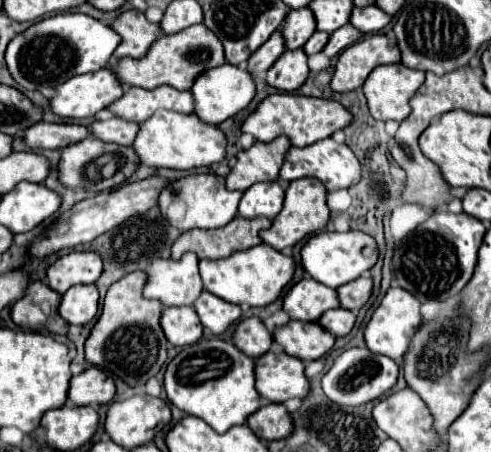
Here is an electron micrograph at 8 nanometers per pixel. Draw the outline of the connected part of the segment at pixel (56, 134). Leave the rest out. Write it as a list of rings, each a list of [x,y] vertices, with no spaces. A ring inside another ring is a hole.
[[[37,122],[29,130],[25,130],[25,142],[29,148],[53,148],[61,150],[69,144],[81,142],[91,136],[91,130],[81,124],[49,124]]]

